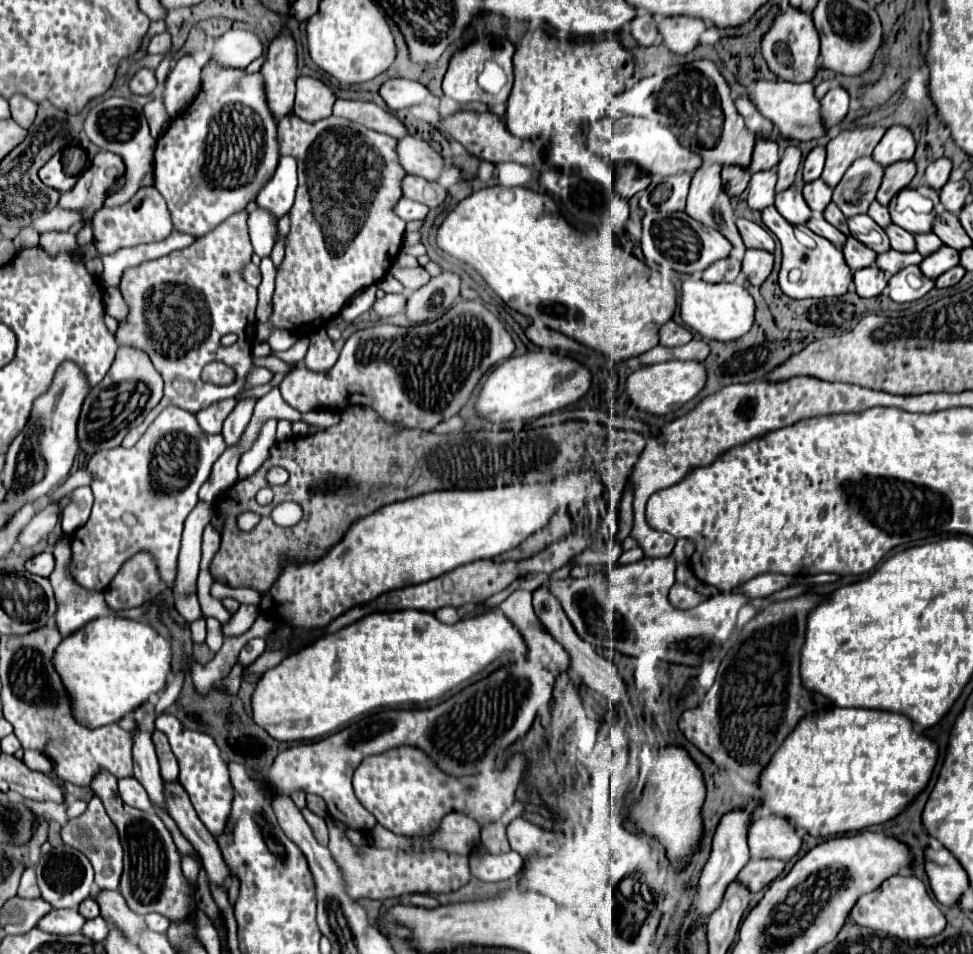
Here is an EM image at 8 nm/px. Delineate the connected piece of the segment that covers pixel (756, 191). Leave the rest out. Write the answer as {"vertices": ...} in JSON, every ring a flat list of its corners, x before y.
{"vertices":[[777,169,753,173,753,181,749,183,749,207,763,211,765,207,775,203,775,183,777,183]]}

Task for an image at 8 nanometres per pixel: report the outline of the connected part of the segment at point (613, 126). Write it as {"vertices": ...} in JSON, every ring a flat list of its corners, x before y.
{"vertices":[[621,117,621,119,601,119,599,123,589,123,583,127,583,139,589,151,609,157,611,161,631,161,635,165,641,165,647,173,657,175,677,175,677,173,695,173,701,167,701,157,697,153,685,149,679,139,665,127,641,119,641,117]]}

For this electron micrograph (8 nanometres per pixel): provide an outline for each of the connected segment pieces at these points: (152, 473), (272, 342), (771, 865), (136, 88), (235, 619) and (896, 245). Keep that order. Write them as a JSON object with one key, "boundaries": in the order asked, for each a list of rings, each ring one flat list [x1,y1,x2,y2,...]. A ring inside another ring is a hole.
{"boundaries":[[[167,407,161,411,161,415,149,425,145,435,137,441,135,447,115,447,109,451,95,453,89,459,87,469,95,473,95,481,91,483,95,503,89,521,79,527,73,533,73,563,71,571,75,579,85,587,93,591,105,591,111,583,113,575,119,571,119,567,137,551,151,549,157,555,161,577,171,585,175,579,175,565,177,555,181,547,181,531,187,515,197,505,197,493,199,487,209,479,213,463,219,459,219,455,225,451,225,439,223,435,209,435,203,433,195,415,181,409,181,407]],[[273,329,269,339,267,339,267,345,275,351,287,351,293,343,297,341,297,337,291,333,291,331,285,331,285,329]],[[755,859,741,869,737,881,745,881,751,893,757,893,763,887,767,887,771,881,775,881,783,873,783,869,785,861,781,859]],[[141,69,129,83,131,91,135,95,151,95,157,89,157,77,151,69]],[[241,605,239,611,225,625,221,625,223,637,235,637,235,635,243,635,245,631,249,631,257,613,259,609,255,605]],[[889,225,885,229,891,239,891,247,897,251,915,251,915,235,901,229,899,225]]]}

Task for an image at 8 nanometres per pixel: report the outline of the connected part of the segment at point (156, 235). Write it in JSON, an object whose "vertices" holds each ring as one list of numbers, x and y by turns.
{"vertices":[[155,187,139,189,129,203,115,209,99,209,93,215,93,243,103,255,113,253,123,247,163,241,165,237,169,237,171,229,173,229,173,223,171,223,167,203]]}

